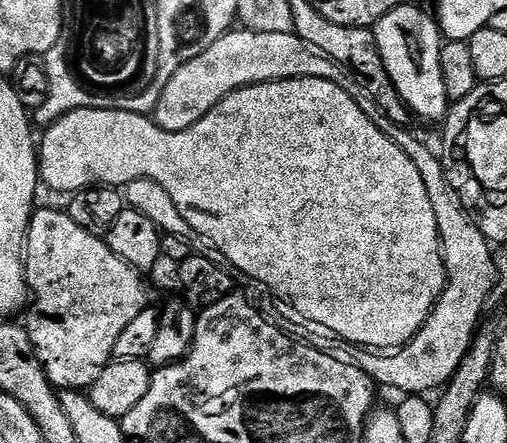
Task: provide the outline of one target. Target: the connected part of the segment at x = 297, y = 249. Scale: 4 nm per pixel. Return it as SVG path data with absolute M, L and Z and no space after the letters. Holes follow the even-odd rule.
M230 30L219 37L213 45L207 46L198 57L192 58L172 75L167 86L163 86L163 94L159 94L157 109L152 112L152 118L135 114L128 107L104 106L75 108L72 112L64 112L62 116L56 117L46 127L50 128L46 130L45 137L42 140L40 137L39 140L40 183L44 187L46 184L53 192L72 194L82 188L122 186L121 184L129 184L132 180L154 180L158 185L153 184L150 188L135 193L133 197L128 197L128 207L139 210L139 214L147 214L147 218L151 218L151 222L155 222L155 226L164 234L179 234L179 238L187 238L194 246L200 245L201 236L210 240L243 275L258 280L279 299L291 304L299 315L327 328L349 343L358 344L361 348L402 347L390 356L380 356L377 352L367 353L365 360L363 359L364 370L372 378L374 385L386 384L389 388L398 388L401 394L423 393L421 335L418 331L425 325L437 305L437 299L445 291L447 279L437 224L449 224L449 220L453 220L453 224L457 224L457 236L473 236L469 228L474 224L468 211L457 212L457 204L462 200L460 195L441 196L441 192L449 192L454 187L451 180L445 177L447 168L442 157L440 160L423 141L416 140L408 132L408 127L396 124L387 110L383 110L383 106L379 106L379 102L375 102L375 98L371 98L371 94L367 94L367 90L359 86L359 82L355 82L347 69L340 68L334 60L329 60L307 42L303 42L303 38L299 38L296 32L263 34L248 30L237 31ZM435 212L441 212L439 223L435 222Z

